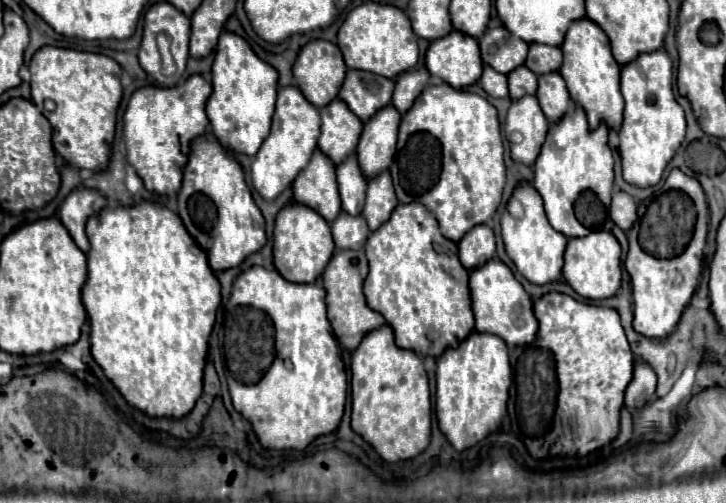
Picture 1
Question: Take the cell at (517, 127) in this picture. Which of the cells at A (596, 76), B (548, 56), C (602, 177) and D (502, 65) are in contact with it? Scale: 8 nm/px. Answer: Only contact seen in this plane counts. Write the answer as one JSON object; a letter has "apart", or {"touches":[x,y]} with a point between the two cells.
{"A":"apart","B":"apart","C":{"touches":[542,145]},"D":"apart"}

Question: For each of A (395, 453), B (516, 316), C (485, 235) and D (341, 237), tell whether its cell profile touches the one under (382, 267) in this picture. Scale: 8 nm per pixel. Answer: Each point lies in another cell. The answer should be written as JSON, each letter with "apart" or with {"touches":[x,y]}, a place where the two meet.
{"A":{"touches":[398,345]},"B":{"touches":[470,300]},"C":{"touches":[460,260]},"D":{"touches":[366,239]}}

